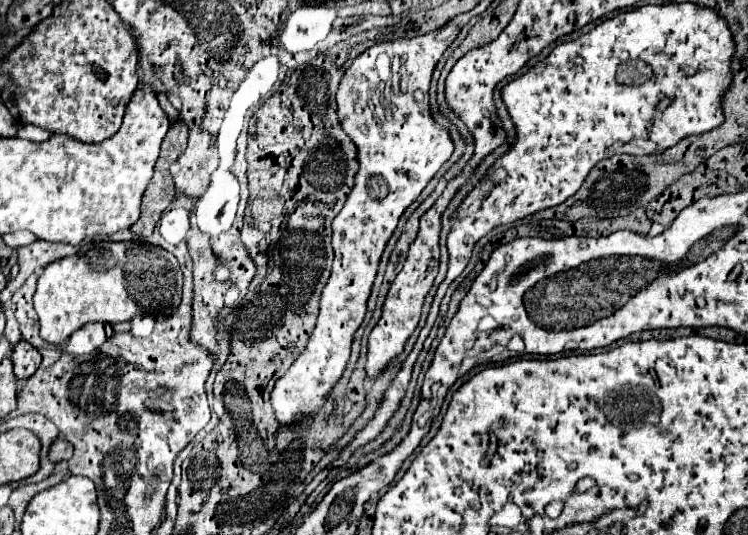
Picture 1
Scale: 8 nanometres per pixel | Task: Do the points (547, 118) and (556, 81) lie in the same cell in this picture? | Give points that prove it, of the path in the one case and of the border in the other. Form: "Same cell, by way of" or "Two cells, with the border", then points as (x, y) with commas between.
Same cell, by way of (556, 118)

